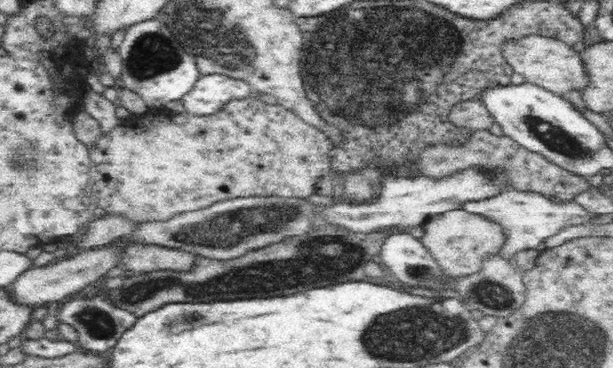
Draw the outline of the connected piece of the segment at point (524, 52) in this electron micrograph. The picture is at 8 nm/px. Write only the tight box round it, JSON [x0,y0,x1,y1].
[498,34,586,95]

